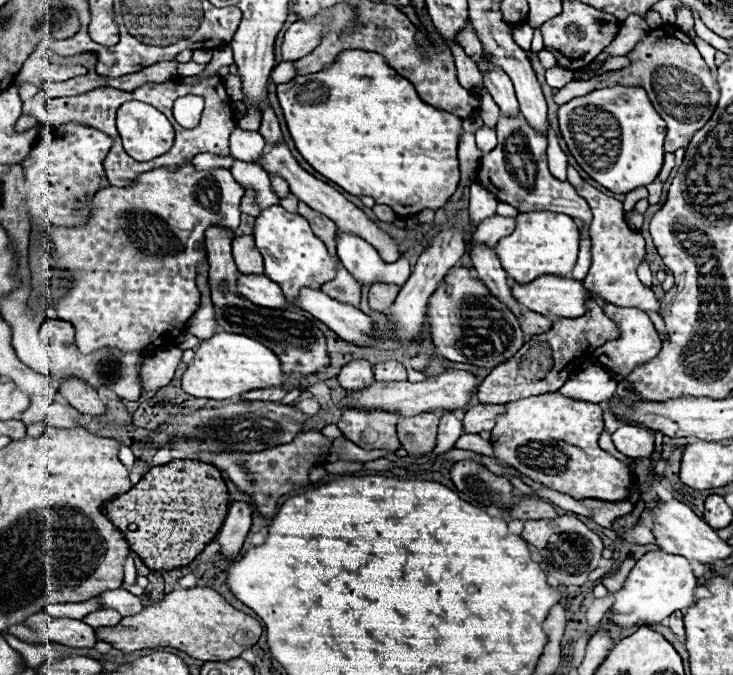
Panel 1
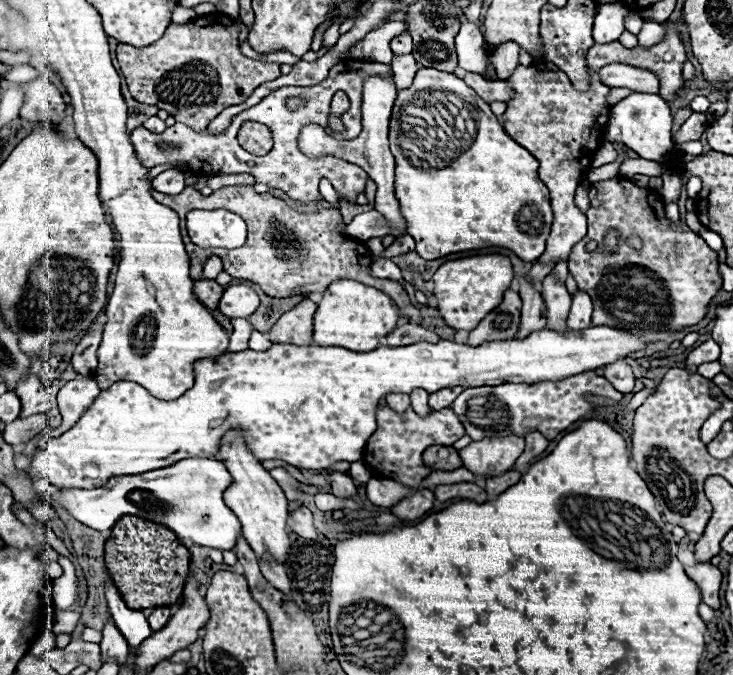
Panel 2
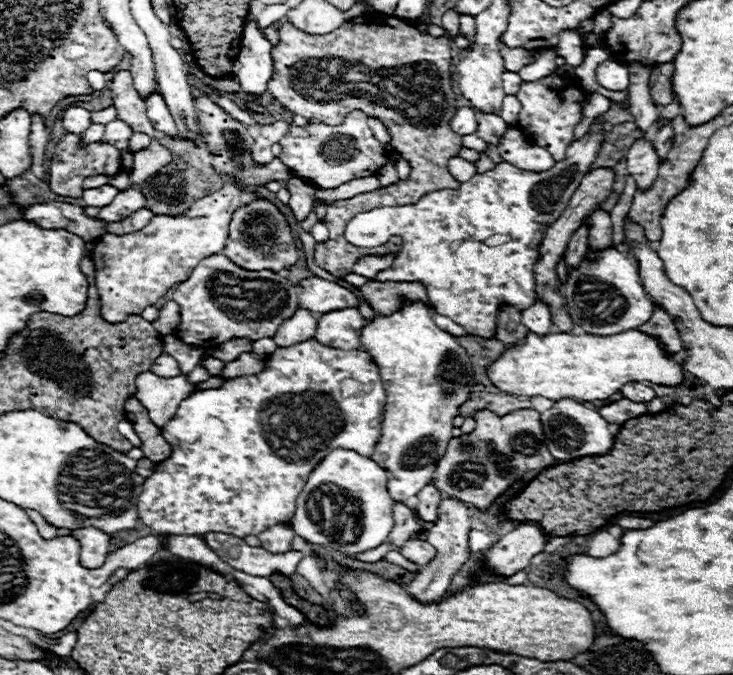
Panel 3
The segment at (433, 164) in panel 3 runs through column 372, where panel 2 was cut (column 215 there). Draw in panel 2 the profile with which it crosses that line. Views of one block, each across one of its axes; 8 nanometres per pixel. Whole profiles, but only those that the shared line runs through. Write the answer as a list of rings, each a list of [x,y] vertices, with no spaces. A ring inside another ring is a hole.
[[[220,12],[200,16],[188,24],[170,24],[158,42],[140,50],[128,44],[118,44],[116,58],[120,62],[126,84],[138,102],[166,110],[176,118],[176,122],[184,122],[186,126],[192,126],[192,130],[204,130],[224,108],[244,102],[260,84],[280,76],[280,64],[266,64],[254,58],[246,58],[240,52],[238,22]],[[228,186],[228,188],[220,188],[220,190],[212,192],[210,196],[202,196],[196,188],[184,188],[184,192],[174,194],[174,196],[152,190],[152,196],[160,204],[178,212],[182,240],[184,240],[186,252],[190,254],[190,274],[194,280],[202,280],[202,264],[210,256],[222,258],[224,272],[228,272],[232,278],[252,280],[252,282],[260,284],[266,294],[272,294],[276,298],[288,298],[288,294],[324,292],[330,282],[342,280],[342,278],[352,278],[352,280],[370,284],[378,290],[384,290],[396,302],[402,316],[406,316],[410,322],[422,324],[420,310],[410,304],[408,294],[400,286],[400,282],[380,280],[370,274],[370,264],[372,264],[374,256],[372,256],[372,252],[368,252],[368,246],[360,240],[352,240],[350,236],[336,232],[336,224],[342,220],[338,210],[298,212],[296,208],[290,208],[284,200],[280,200],[272,194],[254,192],[254,186]],[[198,208],[200,210],[226,208],[226,210],[242,216],[242,220],[248,226],[246,244],[240,248],[234,248],[234,250],[200,248],[196,244],[192,244],[186,234],[186,214],[190,210],[198,210]]]

